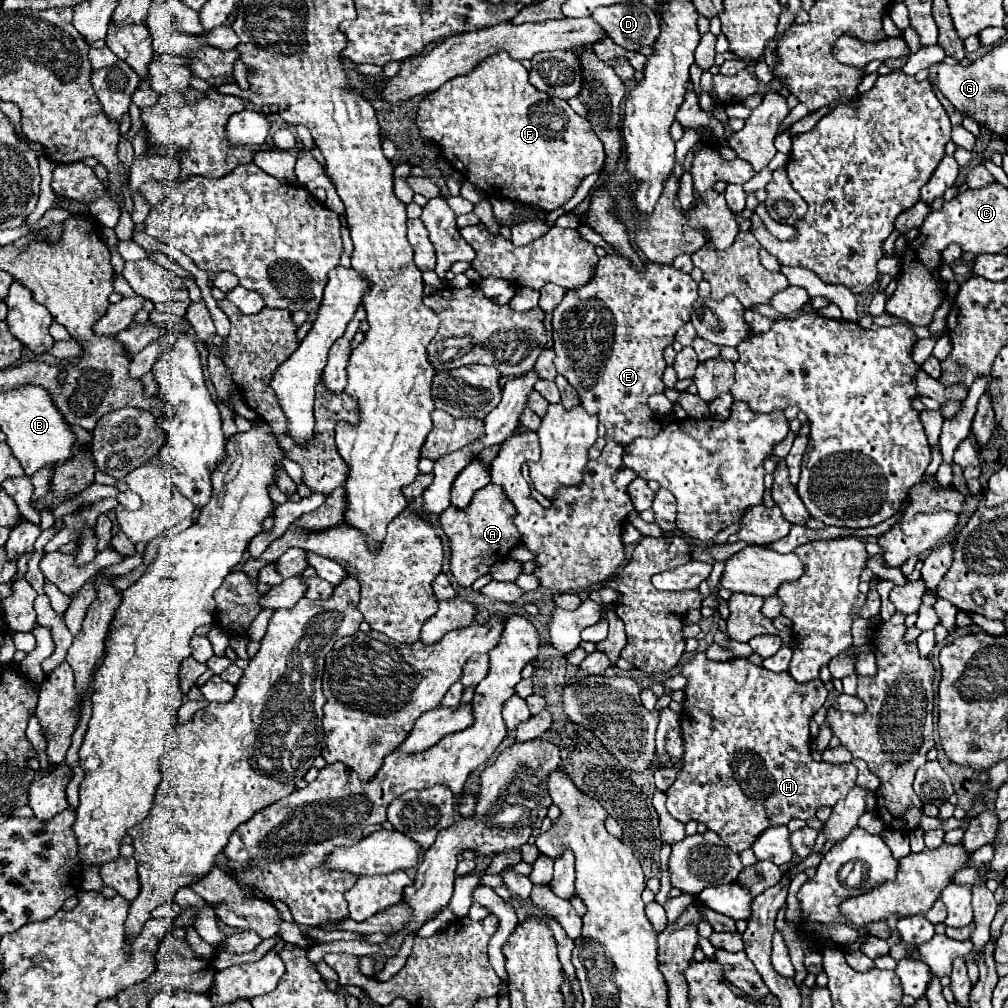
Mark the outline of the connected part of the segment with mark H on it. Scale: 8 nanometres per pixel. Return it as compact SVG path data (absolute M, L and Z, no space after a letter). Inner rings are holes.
M696 652L694 658L682 666L682 676L688 680L680 714L684 768L666 792L668 812L682 824L690 820L702 822L708 830L716 832L732 852L742 852L750 848L766 828L788 824L792 818L808 820L820 806L834 806L856 786L858 770L854 764L816 762L810 752L808 724L828 696L822 680L798 684L788 672L776 674L754 666L746 658L712 662L704 652Z

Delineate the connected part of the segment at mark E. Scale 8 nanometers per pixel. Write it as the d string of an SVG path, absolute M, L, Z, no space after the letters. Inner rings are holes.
M608 254L606 258L602 258L602 260L598 262L598 270L596 270L594 282L588 282L586 288L582 288L582 290L568 290L566 296L564 296L564 300L562 300L562 302L558 304L558 308L552 312L552 328L554 328L552 332L554 332L554 352L556 352L554 364L556 364L556 370L558 370L558 374L562 374L562 376L576 388L576 392L580 394L580 400L582 400L582 408L584 408L588 414L596 414L598 420L606 426L606 446L604 446L602 456L600 456L598 460L590 460L590 462L588 462L588 466L586 466L586 470L584 470L584 482L582 482L582 486L572 486L572 488L566 488L566 490L558 490L558 498L554 498L554 502L552 502L552 506L550 506L548 510L542 508L542 506L530 496L528 482L526 482L524 476L522 476L522 464L524 464L526 460L540 458L538 434L532 432L532 430L514 432L510 438L506 438L506 440L500 444L500 450L498 450L498 454L496 454L496 458L492 460L492 466L490 466L492 482L498 484L498 486L502 486L502 490L506 490L506 496L510 498L510 502L514 502L514 506L516 506L516 510L518 510L518 514L516 514L516 526L518 526L518 530L520 530L520 534L522 534L524 546L536 554L536 560L534 560L534 562L538 562L540 568L538 568L534 574L540 578L540 586L542 586L542 588L550 588L550 590L556 590L556 592L568 592L568 590L580 590L580 588L584 590L584 588L590 588L590 586L598 586L598 584L606 582L612 574L616 574L618 568L620 568L620 564L622 564L622 560L624 560L622 528L624 528L626 516L634 510L632 500L630 500L630 496L628 496L628 484L636 478L636 474L634 474L630 468L624 466L622 454L624 454L624 448L626 448L634 438L638 438L638 436L654 438L654 436L660 432L660 428L662 428L660 418L648 408L648 398L650 398L652 394L656 394L656 392L664 392L662 372L664 372L664 368L666 368L666 362L664 362L662 352L664 352L666 346L670 346L670 344L674 342L674 336L676 336L678 328L684 326L684 324L690 320L690 316L692 316L692 312L694 312L694 304L696 304L696 300L698 300L698 284L690 278L690 274L686 274L686 272L682 272L682 270L676 270L674 266L668 266L668 264L654 264L654 262L644 262L644 264L646 264L646 268L644 268L644 270L638 270L638 268L634 268L634 266L630 264L628 258L616 258L616 256L610 256L610 254Z

